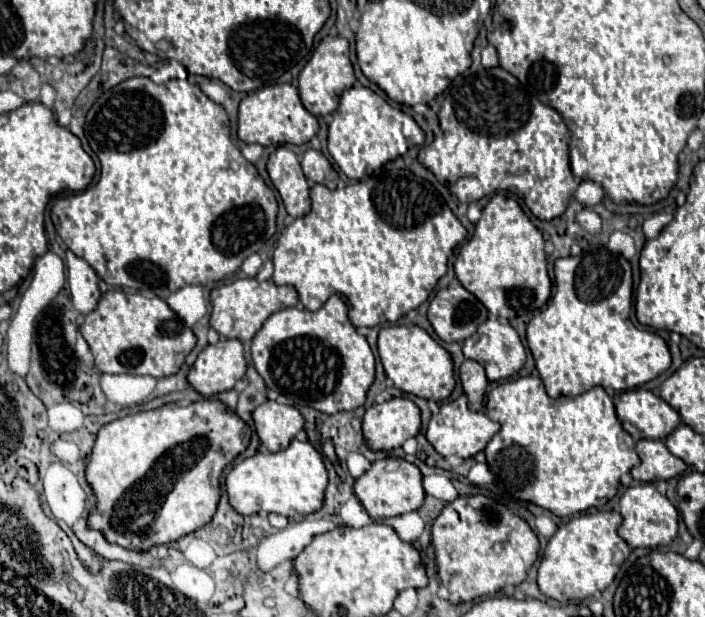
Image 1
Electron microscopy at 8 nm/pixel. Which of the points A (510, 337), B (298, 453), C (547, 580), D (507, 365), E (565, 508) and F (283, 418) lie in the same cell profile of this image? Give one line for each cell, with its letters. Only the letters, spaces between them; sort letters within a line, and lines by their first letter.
A D
B
C
E
F

